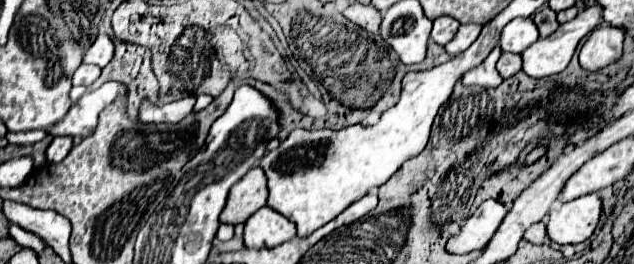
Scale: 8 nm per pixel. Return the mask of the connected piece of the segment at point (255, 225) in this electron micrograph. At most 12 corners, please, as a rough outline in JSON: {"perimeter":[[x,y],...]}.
{"perimeter":[[271,207],[245,223],[247,247],[275,247],[295,237],[295,223]]}

